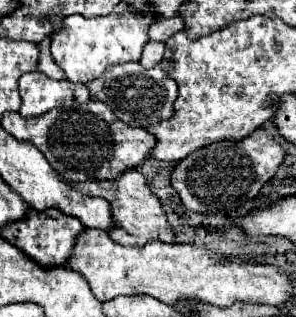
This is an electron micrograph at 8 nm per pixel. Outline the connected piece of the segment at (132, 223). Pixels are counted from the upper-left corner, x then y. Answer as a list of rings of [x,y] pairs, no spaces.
[[[126,170],[126,174],[114,180],[86,180],[86,182],[70,182],[70,184],[76,186],[82,194],[100,196],[110,202],[110,212],[114,214],[114,230],[110,230],[108,234],[110,238],[114,238],[114,242],[134,248],[142,248],[152,240],[176,242],[176,236],[168,226],[160,200],[150,192],[146,178],[138,170]]]

